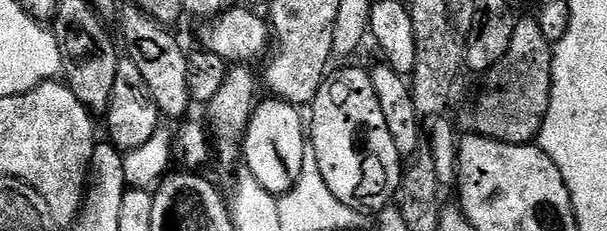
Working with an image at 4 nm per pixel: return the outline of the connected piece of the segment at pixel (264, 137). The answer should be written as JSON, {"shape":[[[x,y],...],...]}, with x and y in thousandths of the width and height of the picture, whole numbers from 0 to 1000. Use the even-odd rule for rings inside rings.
{"shape":[[[442,420],[442,433],[423,442],[409,528],[409,567],[402,580],[399,688],[412,749],[430,792],[432,818],[460,853],[473,840],[504,732],[504,515],[494,502],[496,468],[468,429]]]}

